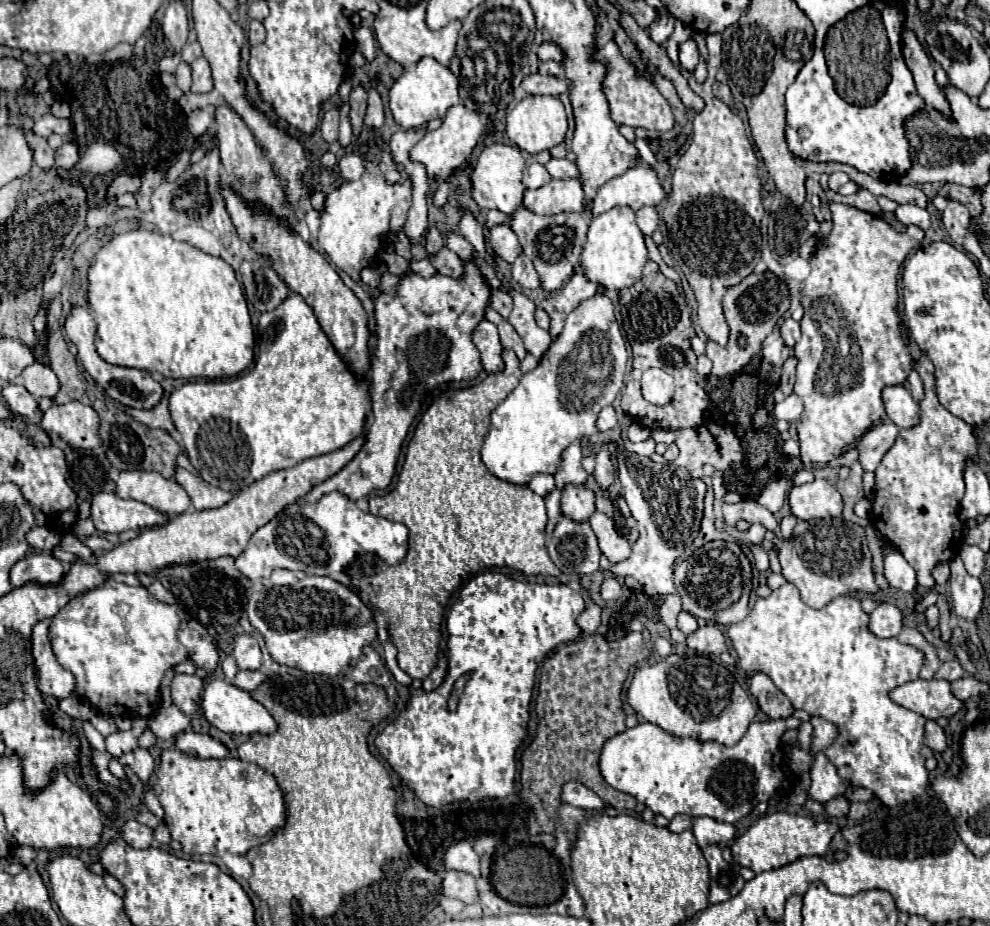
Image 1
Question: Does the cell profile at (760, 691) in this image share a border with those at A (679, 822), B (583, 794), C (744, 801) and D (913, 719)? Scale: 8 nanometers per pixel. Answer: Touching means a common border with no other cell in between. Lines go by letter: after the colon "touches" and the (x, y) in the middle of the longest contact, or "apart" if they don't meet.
A: apart
B: apart
C: touches (780, 718)
D: touches (775, 686)

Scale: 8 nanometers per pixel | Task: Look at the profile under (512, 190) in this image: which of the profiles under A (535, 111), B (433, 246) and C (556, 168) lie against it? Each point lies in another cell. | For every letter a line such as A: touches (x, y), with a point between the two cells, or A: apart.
A: touches (518, 147)
B: apart
C: apart

